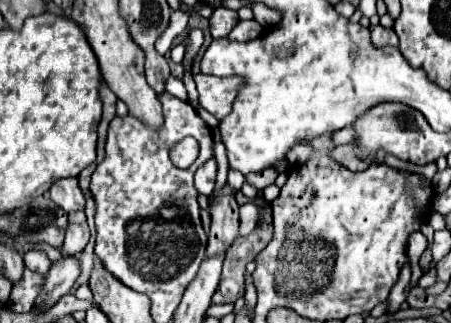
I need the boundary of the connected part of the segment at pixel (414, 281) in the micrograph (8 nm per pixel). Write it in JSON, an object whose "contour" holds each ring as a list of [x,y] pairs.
{"contour":[[[413,232],[408,240],[407,254],[409,256],[410,266],[412,269],[412,276],[409,285],[405,288],[405,295],[407,296],[412,287],[418,285],[420,277],[423,275],[419,266],[419,259],[427,247],[427,239],[420,232]]]}

